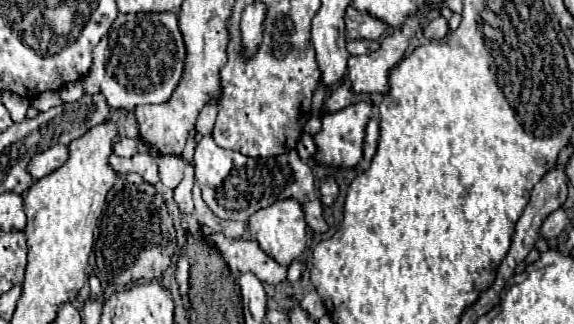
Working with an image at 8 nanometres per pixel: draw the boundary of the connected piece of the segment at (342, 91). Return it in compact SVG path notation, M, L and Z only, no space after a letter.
M343 81L337 89L333 89L329 99L325 101L325 111L329 111L329 113L339 111L339 109L351 105L353 101L371 101L371 95L355 95L355 93L351 93L349 81Z

